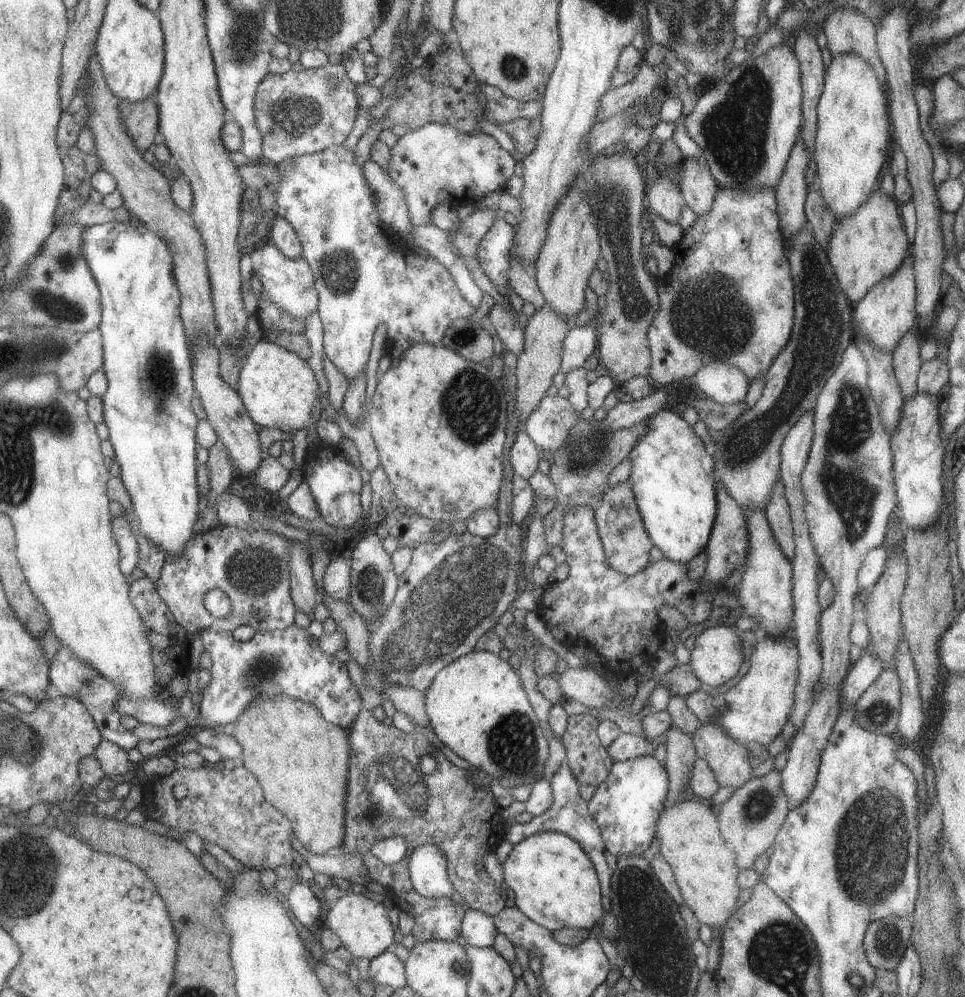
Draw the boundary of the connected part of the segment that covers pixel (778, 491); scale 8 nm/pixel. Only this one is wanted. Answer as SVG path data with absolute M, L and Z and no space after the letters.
M780 477L775 478L772 484L764 511L781 552L790 561L794 555L794 538L788 504Z

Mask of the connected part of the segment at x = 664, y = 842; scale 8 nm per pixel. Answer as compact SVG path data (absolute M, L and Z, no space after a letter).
M690 796L674 805L664 806L655 825L655 837L659 840L658 853L671 867L684 904L689 907L699 924L706 924L711 929L722 928L732 916L736 909L735 904L739 903L737 894L740 891L736 879L736 856L719 832L716 815L712 805Z

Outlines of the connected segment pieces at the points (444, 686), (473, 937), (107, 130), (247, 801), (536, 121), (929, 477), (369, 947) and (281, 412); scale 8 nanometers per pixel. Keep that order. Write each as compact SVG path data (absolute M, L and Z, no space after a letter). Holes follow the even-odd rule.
M471 651L459 656L452 663L440 668L431 679L424 694L428 724L435 736L471 766L486 772L489 779L499 780L502 787L515 788L533 784L543 778L548 759L548 744L538 716L529 704L517 672L511 670L507 661L487 651Z
M473 909L465 911L460 924L460 934L467 947L491 948L497 933L492 917Z
M91 54L86 67L86 83L82 86L82 98L87 107L87 119L84 126L93 135L93 154L97 157L98 168L114 178L116 189L122 198L122 205L135 216L138 222L167 245L172 264L172 275L179 291L179 312L188 342L195 335L205 335L212 343L216 340L217 327L210 299L210 284L204 265L204 248L199 233L189 212L181 210L171 200L168 180L161 171L154 169L142 157L131 137L127 134L118 102L120 101L107 88L102 68L96 56Z
M237 763L231 770L215 768L209 770L205 767L194 771L175 769L157 781L145 782L141 787L143 790L142 803L147 818L166 824L180 835L182 832L195 832L200 839L205 838L208 842L220 846L235 860L243 865L255 867L259 871L295 868L293 857L291 857L294 852L293 847L291 847L292 828L288 818L264 799L255 775L252 775L242 764ZM175 784L183 784L188 789L182 798L175 798L173 795L171 788Z
M534 118L531 120L513 119L498 127L511 137L511 140L515 144L515 156L520 159L534 149L542 126L540 118Z
M915 391L913 396L902 399L898 423L890 434L893 484L897 497L897 516L905 527L924 529L938 521L943 509L941 479L948 470L947 450L939 439L937 406L942 394Z
M348 891L329 906L320 926L332 930L353 957L367 958L370 961L373 957L386 951L387 946L393 942L394 919L389 904L377 903L361 893L353 894Z
M261 338L249 349L241 364L236 391L254 424L292 434L309 427L319 386L306 360Z

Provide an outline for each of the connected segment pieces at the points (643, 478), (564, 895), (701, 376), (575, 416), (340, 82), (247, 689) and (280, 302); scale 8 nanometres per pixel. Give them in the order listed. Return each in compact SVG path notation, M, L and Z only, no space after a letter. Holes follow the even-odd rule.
M657 409L645 417L646 431L628 450L625 460L632 463L626 480L649 538L669 560L687 564L701 549L706 548L715 518L714 460L710 449L679 415L671 410Z
M543 831L514 844L502 864L503 888L513 897L514 905L529 919L550 933L563 927L589 931L600 924L604 916L602 894L596 870L587 853L565 833Z
M722 362L701 365L699 370L689 378L689 382L707 398L722 405L743 401L749 384L744 372Z
M544 396L521 424L521 429L549 456L567 440L569 429L581 416L567 399Z
M326 65L300 72L270 73L258 84L254 96L254 117L261 135L264 162L277 165L291 157L318 153L326 147L343 145L357 114L352 83L343 66ZM333 79L334 88L329 85Z
M290 624L283 630L255 632L247 642L236 641L231 633L215 629L199 632L202 646L212 660L210 680L201 690L196 729L201 734L204 725L231 724L236 716L259 695L285 695L311 703L331 724L348 730L361 710L361 699L351 684L344 663L324 655L308 632Z
M261 244L249 251L253 274L260 280L262 289L269 300L282 308L294 319L304 319L316 310L318 296L314 287L314 278L307 261L301 257L286 257L277 247Z

